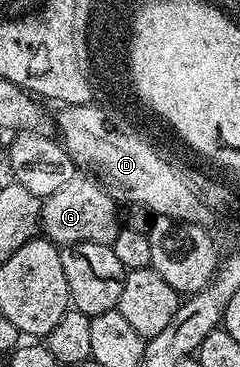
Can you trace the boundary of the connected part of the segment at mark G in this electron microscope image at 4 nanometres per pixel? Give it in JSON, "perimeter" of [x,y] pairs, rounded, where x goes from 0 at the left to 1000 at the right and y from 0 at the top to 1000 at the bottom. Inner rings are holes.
{"perimeter":[[[325,480],[242,512],[167,553],[167,613],[179,646],[204,649],[238,670],[263,676],[329,659],[467,668],[475,643],[508,624],[508,594],[483,586],[488,542],[421,512],[379,482]]]}

